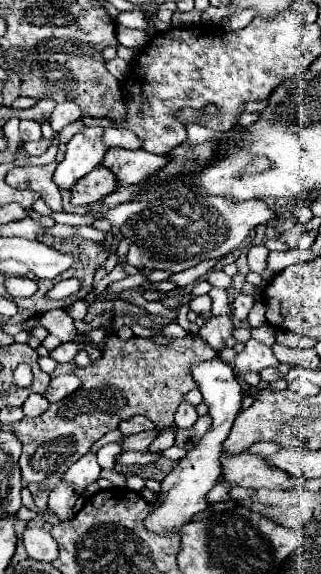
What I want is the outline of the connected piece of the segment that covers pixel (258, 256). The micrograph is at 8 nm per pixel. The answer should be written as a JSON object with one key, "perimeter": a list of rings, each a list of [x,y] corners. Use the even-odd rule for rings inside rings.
{"perimeter":[[[253,246],[253,248],[249,250],[249,254],[247,254],[249,270],[251,270],[251,272],[261,274],[262,290],[266,288],[273,276],[273,274],[269,274],[269,272],[267,272],[267,268],[265,268],[265,266],[267,266],[267,256],[269,256],[269,250],[267,250],[265,246]]]}

